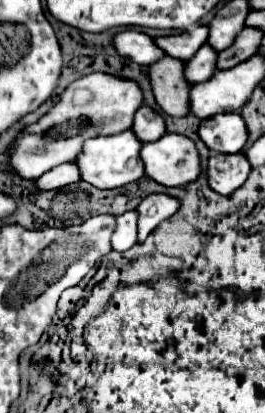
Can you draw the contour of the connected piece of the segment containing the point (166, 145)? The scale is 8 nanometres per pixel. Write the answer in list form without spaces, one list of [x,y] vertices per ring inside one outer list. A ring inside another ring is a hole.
[[[166,133],[154,143],[144,143],[140,157],[146,175],[166,187],[188,185],[196,181],[202,171],[196,143],[180,133]],[[180,161],[184,161],[182,167],[178,165]]]

